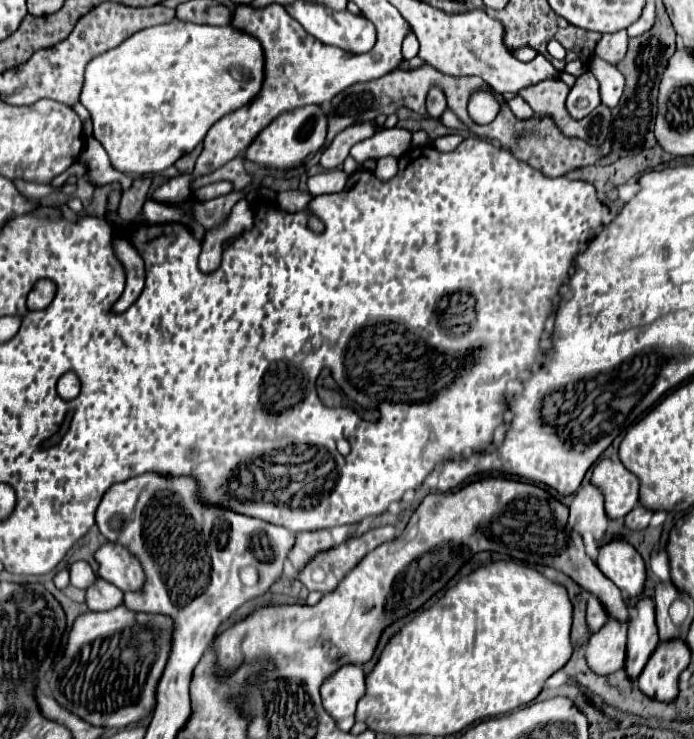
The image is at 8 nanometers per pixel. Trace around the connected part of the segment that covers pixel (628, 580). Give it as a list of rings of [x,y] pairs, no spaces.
[[[612,539],[600,547],[596,559],[600,571],[626,595],[638,597],[644,589],[646,567],[640,553],[624,539]]]

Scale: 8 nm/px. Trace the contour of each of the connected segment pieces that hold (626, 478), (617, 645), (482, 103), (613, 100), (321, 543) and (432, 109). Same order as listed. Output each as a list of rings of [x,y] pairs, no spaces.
[[[602,459],[592,475],[592,483],[604,491],[610,519],[626,517],[638,503],[638,481],[620,459]]]
[[[608,619],[608,623],[590,637],[586,649],[588,667],[598,675],[610,675],[624,667],[626,657],[626,625]]]
[[[477,91],[470,97],[467,109],[475,123],[485,125],[495,119],[500,110],[500,103],[492,91]]]
[[[594,57],[590,61],[590,71],[600,81],[602,103],[608,107],[616,107],[622,97],[622,91],[624,91],[624,75],[618,71],[616,65],[612,65],[600,57]]]
[[[328,529],[300,533],[296,537],[296,545],[292,547],[288,559],[294,565],[294,569],[300,571],[300,569],[304,569],[304,565],[308,565],[308,561],[312,561],[312,557],[316,557],[316,553],[320,553],[324,549],[332,549],[334,545],[336,543]]]
[[[432,87],[428,91],[428,99],[426,99],[426,107],[428,107],[428,113],[432,117],[440,117],[444,107],[446,107],[446,97],[444,97],[444,91],[440,87]]]

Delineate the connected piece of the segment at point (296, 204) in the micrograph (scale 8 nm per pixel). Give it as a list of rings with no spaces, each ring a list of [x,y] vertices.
[[[282,191],[278,195],[278,205],[284,211],[302,211],[308,203],[310,203],[312,195],[308,195],[306,191]]]

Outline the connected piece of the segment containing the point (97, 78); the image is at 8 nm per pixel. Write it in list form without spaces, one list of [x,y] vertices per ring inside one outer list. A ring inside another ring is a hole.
[[[170,21],[134,33],[122,45],[94,57],[86,65],[80,103],[90,111],[94,137],[106,149],[112,167],[122,173],[158,173],[190,153],[206,131],[224,115],[244,107],[256,97],[264,79],[264,55],[260,43],[230,25],[210,27],[186,21]]]

